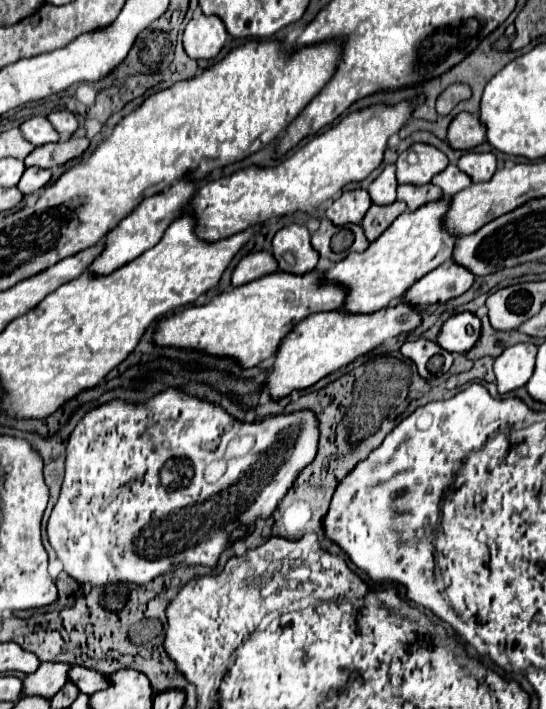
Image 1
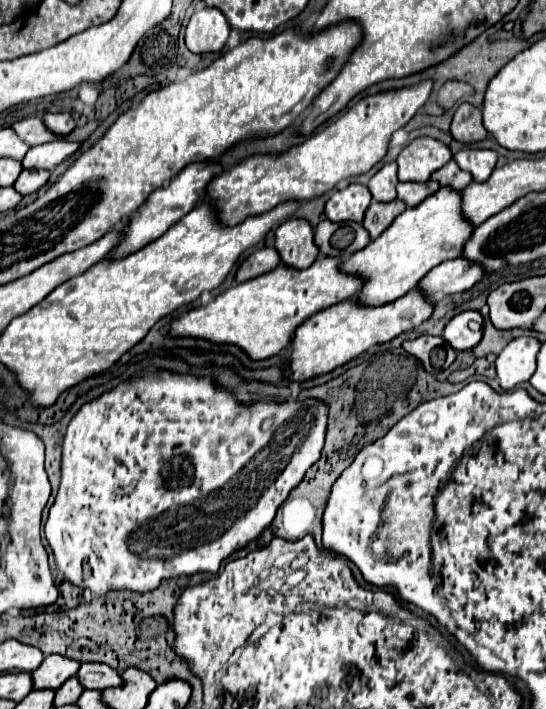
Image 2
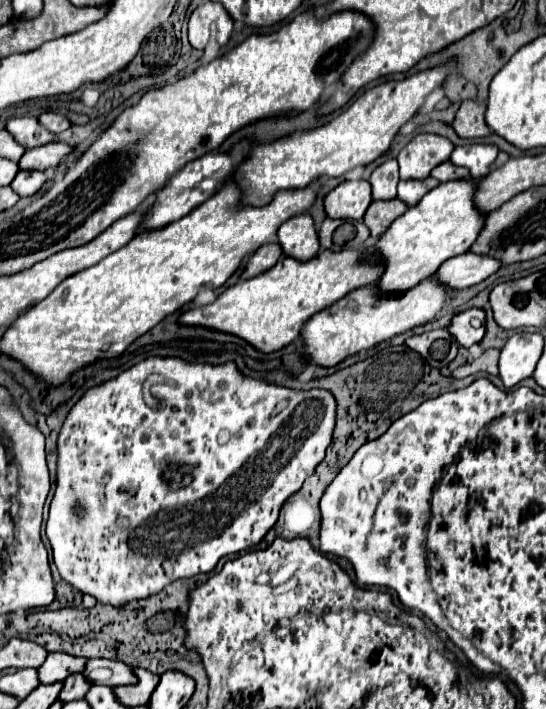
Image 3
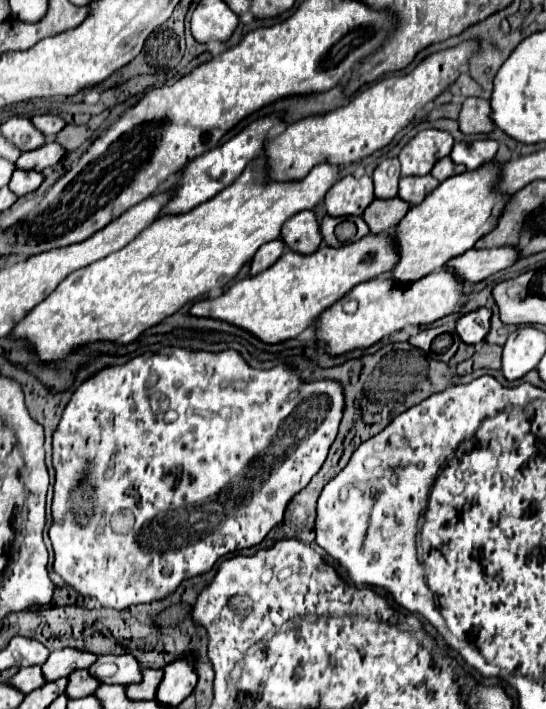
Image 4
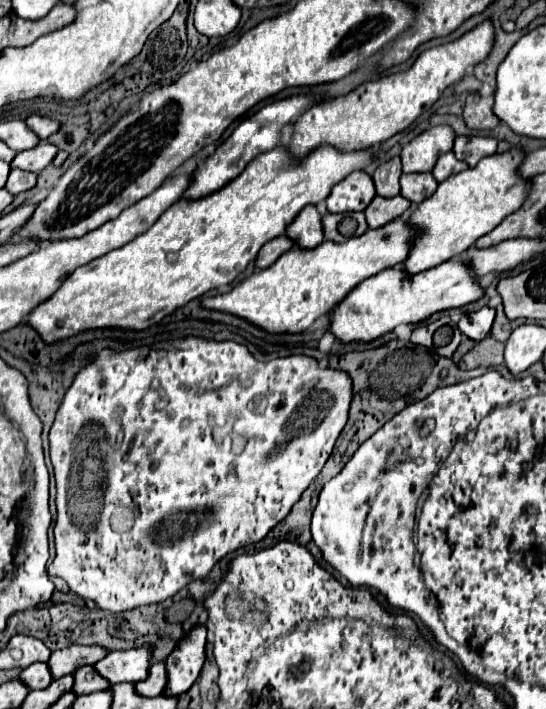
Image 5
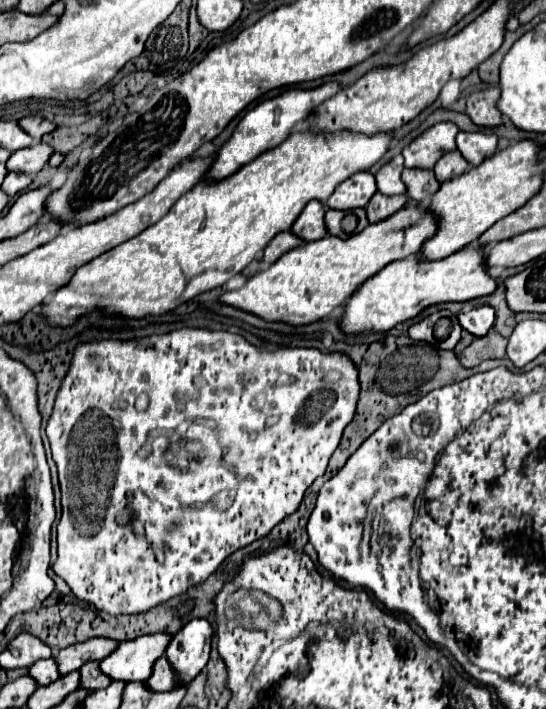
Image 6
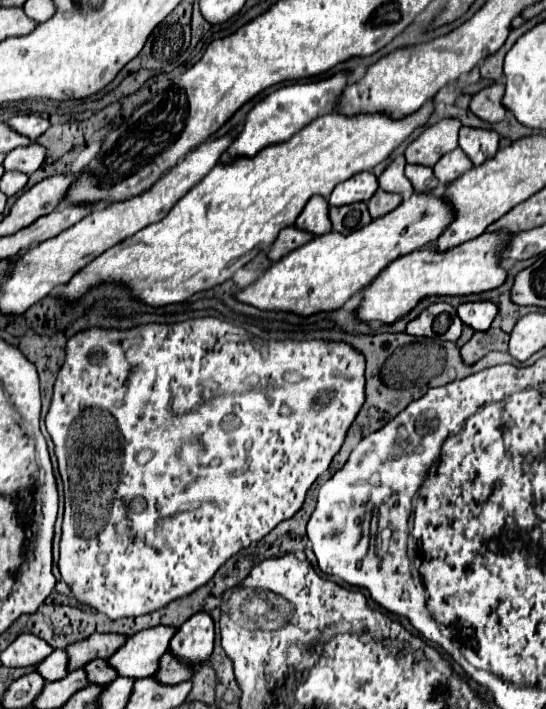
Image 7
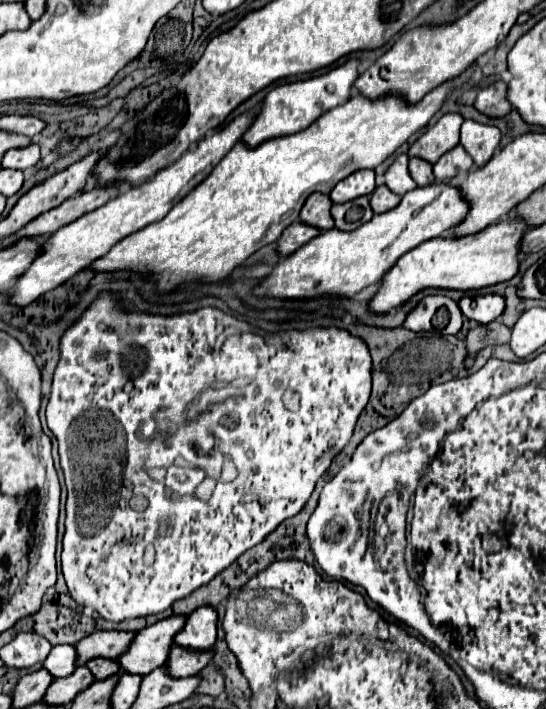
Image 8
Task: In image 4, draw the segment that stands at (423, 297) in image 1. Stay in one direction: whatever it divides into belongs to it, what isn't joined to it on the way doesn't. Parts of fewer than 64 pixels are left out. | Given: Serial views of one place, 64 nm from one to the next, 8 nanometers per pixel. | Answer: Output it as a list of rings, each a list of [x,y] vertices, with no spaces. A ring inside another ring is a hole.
[[[502,246],[490,250],[468,250],[462,256],[456,256],[448,262],[462,280],[466,282],[480,282],[508,266],[512,266],[520,258],[520,250],[516,246]]]

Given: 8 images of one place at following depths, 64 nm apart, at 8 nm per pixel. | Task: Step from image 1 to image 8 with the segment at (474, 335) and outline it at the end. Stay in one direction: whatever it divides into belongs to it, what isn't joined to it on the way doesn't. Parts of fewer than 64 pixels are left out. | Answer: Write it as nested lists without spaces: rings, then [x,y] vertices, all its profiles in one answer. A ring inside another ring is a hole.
[[[484,294],[484,296],[464,296],[458,302],[462,314],[474,322],[488,324],[498,318],[506,308],[506,298],[500,294]]]

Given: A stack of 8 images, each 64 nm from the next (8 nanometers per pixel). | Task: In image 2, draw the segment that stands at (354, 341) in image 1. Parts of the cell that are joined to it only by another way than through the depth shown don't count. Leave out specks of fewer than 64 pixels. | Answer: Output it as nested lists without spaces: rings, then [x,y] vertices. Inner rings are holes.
[[[414,288],[402,298],[382,304],[382,306],[364,306],[356,298],[348,298],[338,302],[314,316],[310,316],[292,338],[292,354],[288,358],[286,376],[290,380],[306,380],[318,374],[326,374],[362,352],[366,352],[374,344],[388,342],[402,332],[418,328],[424,320],[428,320],[434,312],[434,302],[420,290]]]

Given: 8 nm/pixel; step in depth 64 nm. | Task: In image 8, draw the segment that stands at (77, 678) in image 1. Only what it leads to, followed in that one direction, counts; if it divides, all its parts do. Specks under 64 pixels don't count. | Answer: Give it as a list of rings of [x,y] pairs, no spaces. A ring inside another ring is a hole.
[[[168,616],[156,624],[140,630],[118,662],[130,674],[148,674],[168,660],[176,632],[186,624],[186,616]]]

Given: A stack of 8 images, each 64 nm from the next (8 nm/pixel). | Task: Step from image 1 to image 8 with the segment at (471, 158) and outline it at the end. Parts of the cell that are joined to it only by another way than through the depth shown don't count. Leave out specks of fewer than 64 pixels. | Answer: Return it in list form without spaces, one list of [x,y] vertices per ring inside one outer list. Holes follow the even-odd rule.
[[[464,120],[462,124],[462,134],[460,134],[460,144],[464,150],[472,156],[472,160],[478,166],[484,166],[494,150],[500,144],[500,130],[490,124],[480,124],[476,120]]]

